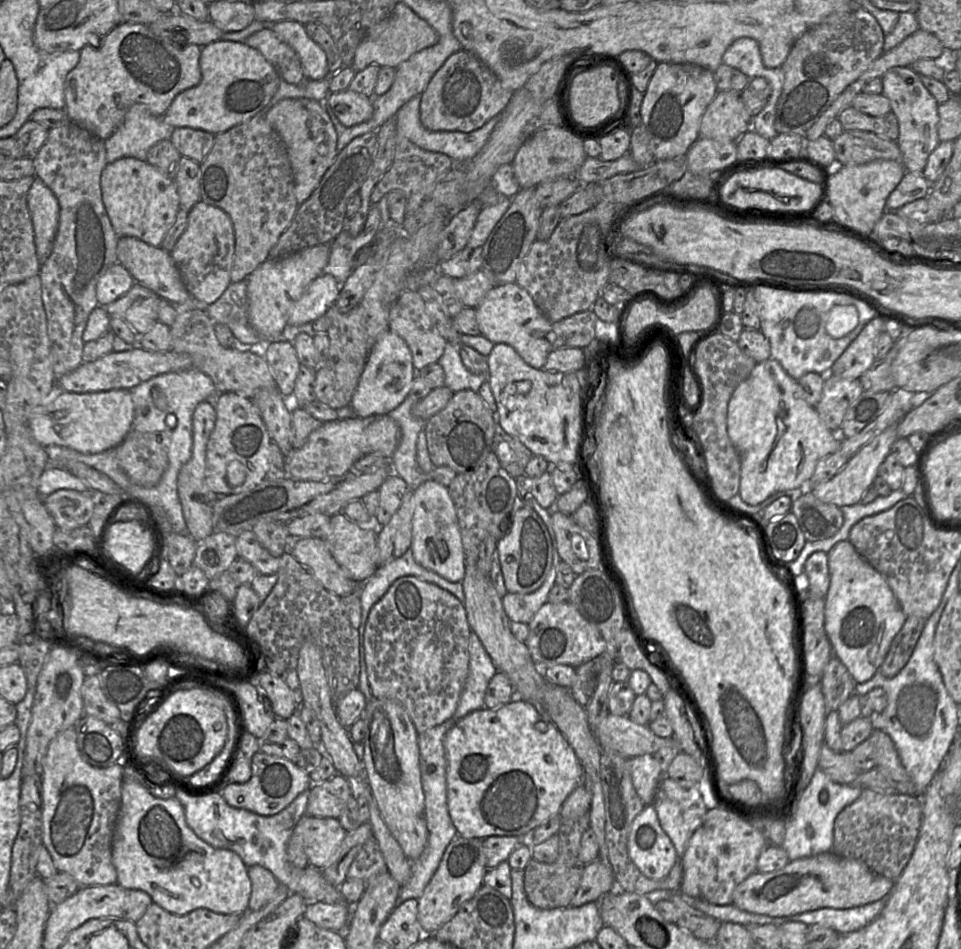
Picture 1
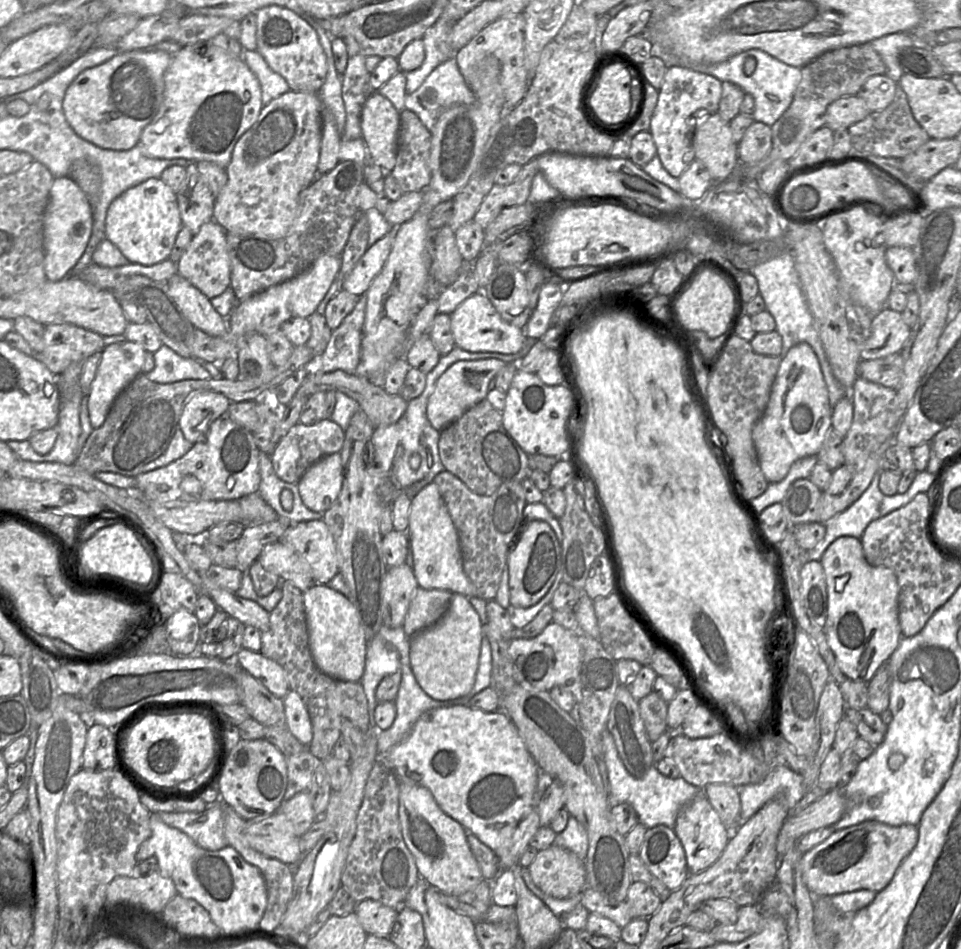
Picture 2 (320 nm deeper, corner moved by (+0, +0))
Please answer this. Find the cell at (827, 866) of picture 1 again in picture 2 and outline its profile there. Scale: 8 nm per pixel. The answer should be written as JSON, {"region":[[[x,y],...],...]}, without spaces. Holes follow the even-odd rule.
{"region":[[[876,821],[835,831],[825,841],[803,854],[803,881],[815,896],[834,896],[861,889],[877,893],[892,881],[903,860],[912,852],[919,837],[918,827],[889,826]]]}

